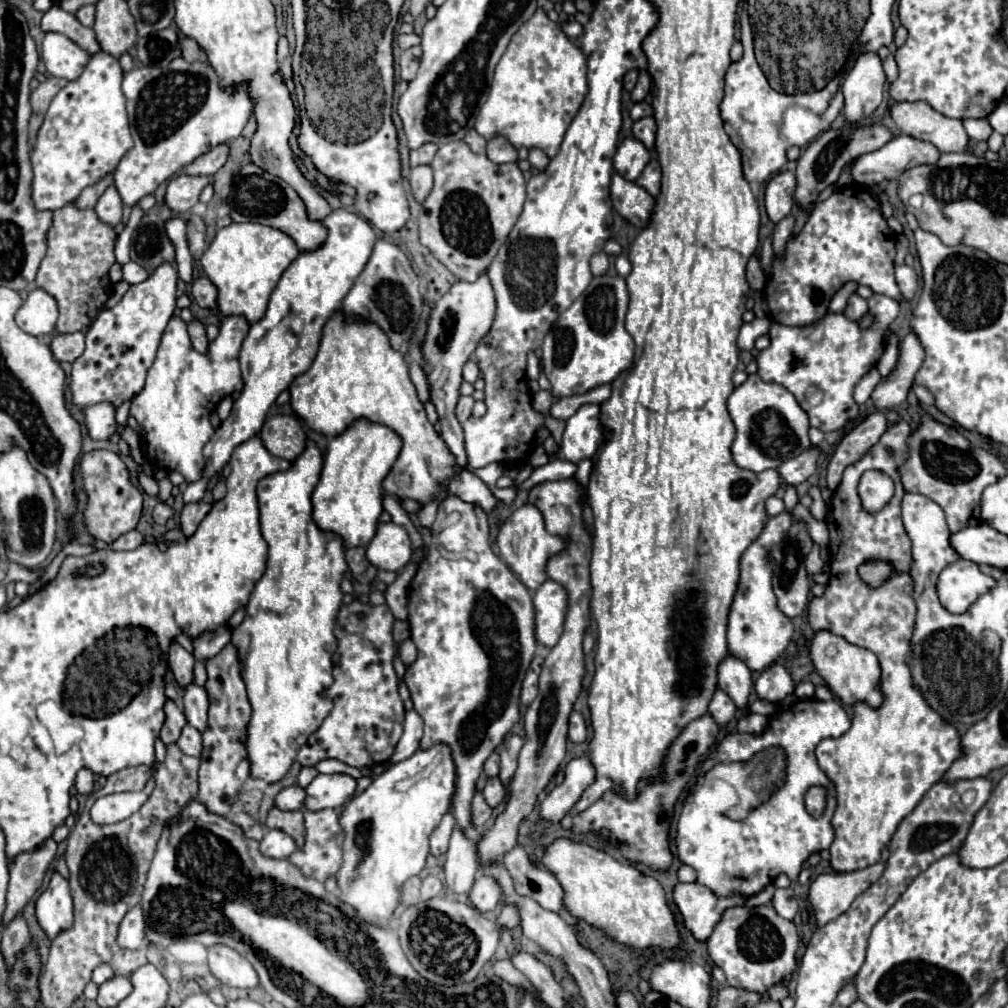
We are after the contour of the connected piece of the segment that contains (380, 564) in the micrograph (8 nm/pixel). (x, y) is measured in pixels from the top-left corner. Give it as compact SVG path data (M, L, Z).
M394 522L378 524L378 532L366 548L366 558L378 570L402 570L412 560L412 544L406 530Z

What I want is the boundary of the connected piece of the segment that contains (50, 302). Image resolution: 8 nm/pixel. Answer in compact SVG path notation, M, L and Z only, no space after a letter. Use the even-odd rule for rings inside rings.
M34 288L22 308L16 312L16 324L32 336L50 334L56 326L56 318L58 302L54 302L54 296L46 294L42 288Z

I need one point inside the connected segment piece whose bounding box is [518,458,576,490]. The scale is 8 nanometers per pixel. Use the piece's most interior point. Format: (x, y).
(559, 469)

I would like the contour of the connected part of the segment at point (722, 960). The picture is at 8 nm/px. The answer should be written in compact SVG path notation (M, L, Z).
M734 906L722 914L714 932L708 938L708 954L718 968L724 970L726 982L752 992L764 992L766 988L778 984L780 980L790 980L796 968L798 934L794 922L776 914L776 910L766 906L746 908Z

